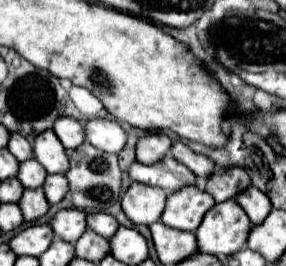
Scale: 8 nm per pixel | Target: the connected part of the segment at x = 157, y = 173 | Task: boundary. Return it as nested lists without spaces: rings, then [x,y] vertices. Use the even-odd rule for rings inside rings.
[[[167,155],[163,161],[159,161],[159,165],[133,163],[129,169],[129,175],[133,181],[161,187],[169,195],[183,189],[183,187],[195,185],[195,181],[197,181],[197,175],[193,171],[189,171],[183,163],[173,159],[171,155]]]

